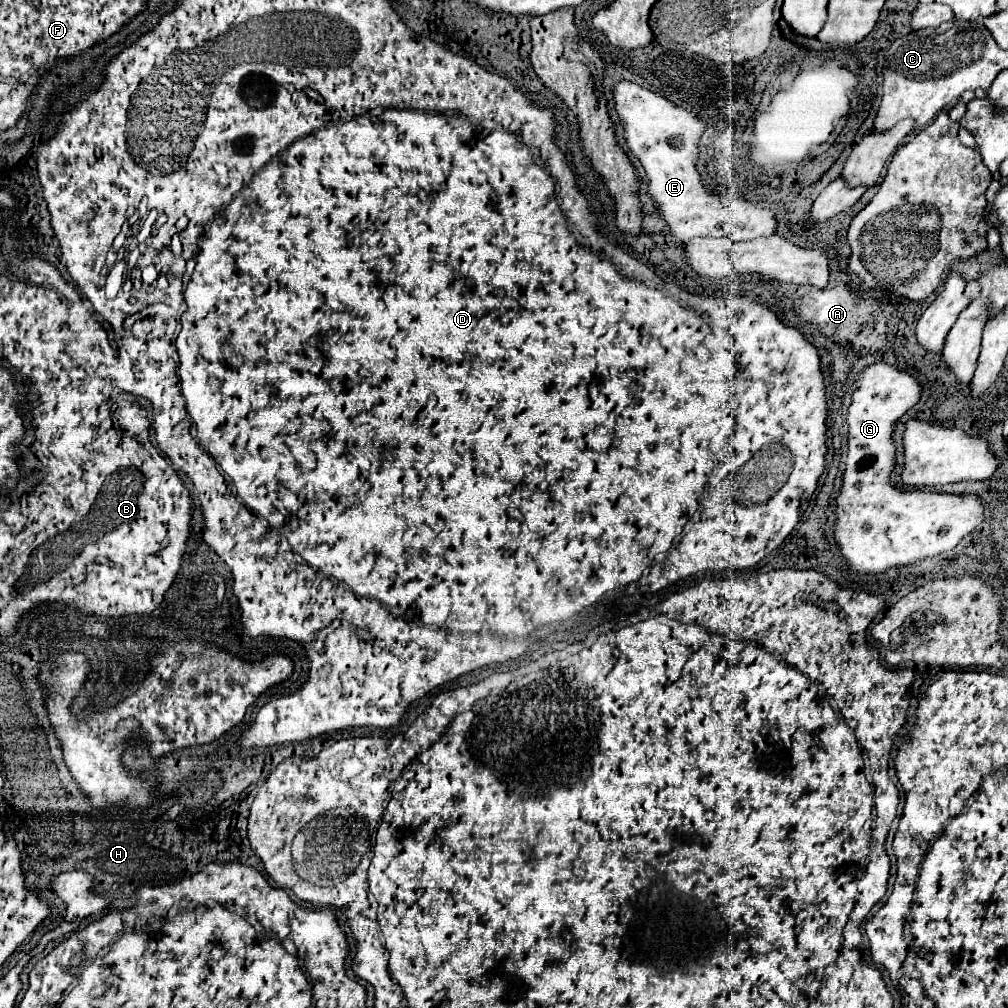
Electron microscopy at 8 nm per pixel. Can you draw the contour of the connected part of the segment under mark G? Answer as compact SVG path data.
M875 363L865 367L857 375L857 389L853 393L853 403L849 407L849 459L845 463L843 489L837 497L837 523L835 537L847 559L853 573L883 573L891 567L911 565L927 557L935 557L939 553L951 551L963 537L967 537L975 527L979 527L987 519L987 503L977 495L951 495L951 493L935 493L935 491L903 491L897 483L891 481L895 469L897 447L893 443L893 429L901 417L917 405L921 399L923 387L919 381L887 363Z

